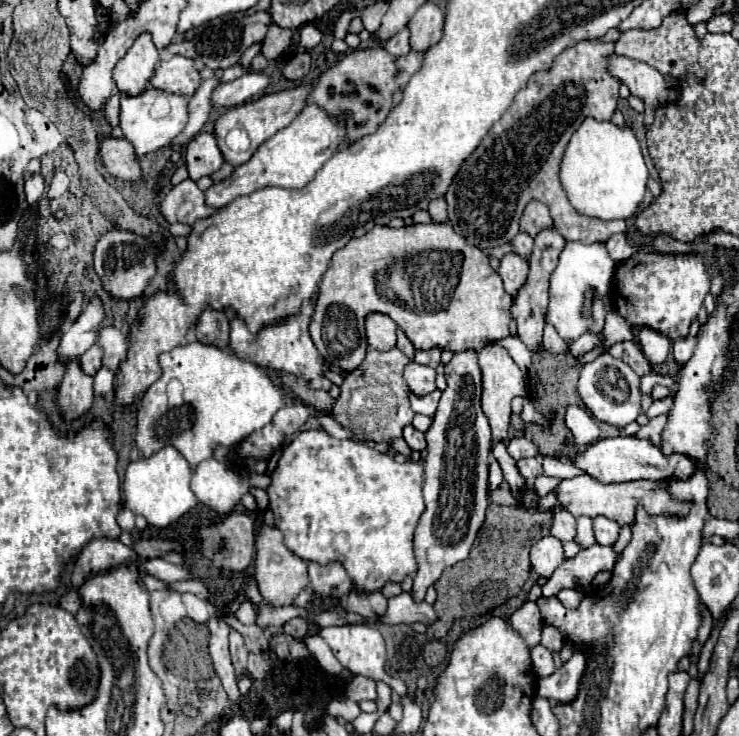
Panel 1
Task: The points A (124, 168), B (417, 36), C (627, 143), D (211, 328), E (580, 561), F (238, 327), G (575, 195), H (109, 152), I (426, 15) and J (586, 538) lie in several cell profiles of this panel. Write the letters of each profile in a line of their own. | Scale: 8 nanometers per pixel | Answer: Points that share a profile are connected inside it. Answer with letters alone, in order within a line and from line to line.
A H
B I
C G
D
E
F
J

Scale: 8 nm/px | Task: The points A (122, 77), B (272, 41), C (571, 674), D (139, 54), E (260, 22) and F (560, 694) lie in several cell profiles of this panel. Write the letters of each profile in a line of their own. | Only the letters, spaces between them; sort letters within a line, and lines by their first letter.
A D
B
C F
E

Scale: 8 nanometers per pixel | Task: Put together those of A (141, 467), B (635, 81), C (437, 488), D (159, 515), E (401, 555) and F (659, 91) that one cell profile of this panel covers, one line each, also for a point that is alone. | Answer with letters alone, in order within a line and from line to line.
A D
B F
C
E

